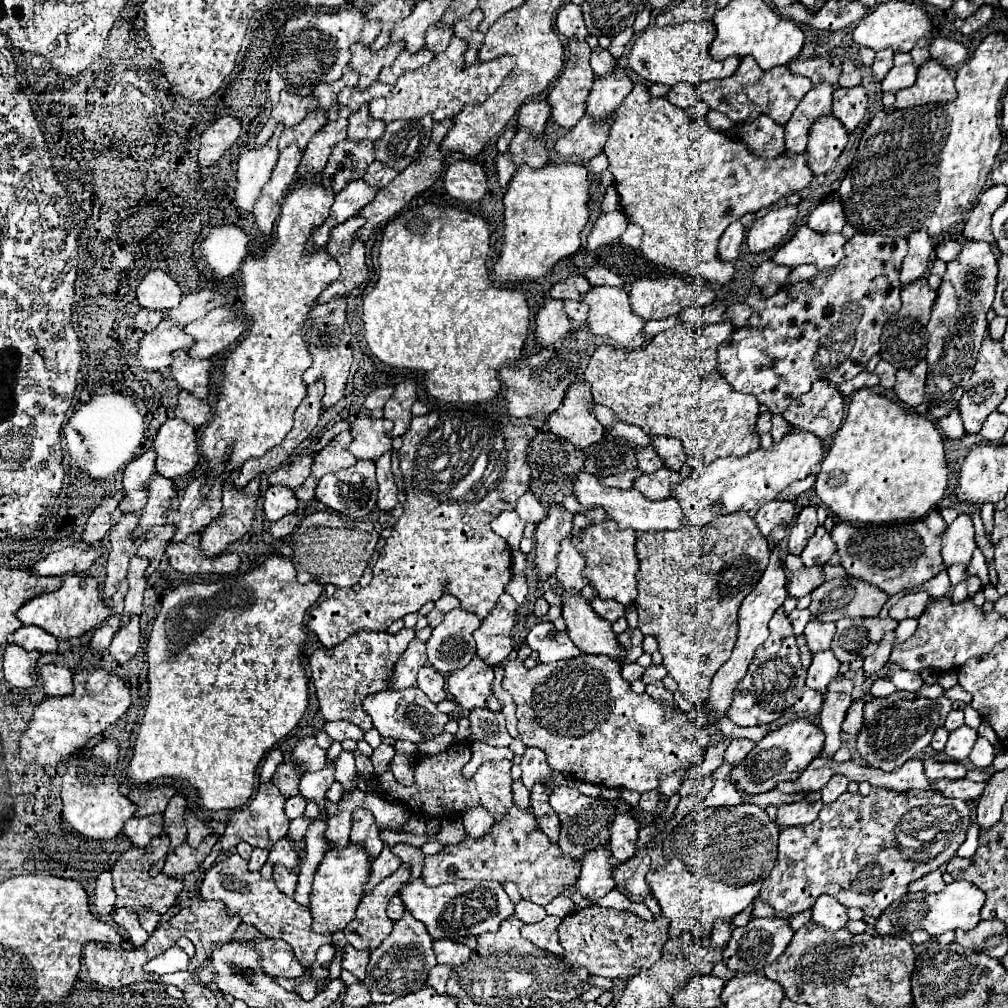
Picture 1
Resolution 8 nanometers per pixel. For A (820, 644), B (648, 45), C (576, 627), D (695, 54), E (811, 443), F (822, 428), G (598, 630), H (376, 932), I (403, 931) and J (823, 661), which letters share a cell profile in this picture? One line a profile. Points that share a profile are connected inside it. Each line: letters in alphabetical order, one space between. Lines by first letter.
A
B D
C G
E
F
H
I
J

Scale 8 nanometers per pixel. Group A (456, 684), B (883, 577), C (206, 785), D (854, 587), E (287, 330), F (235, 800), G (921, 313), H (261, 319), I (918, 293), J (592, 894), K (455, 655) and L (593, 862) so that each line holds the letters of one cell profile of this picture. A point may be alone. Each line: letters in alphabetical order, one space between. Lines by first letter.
A
B
C F
D
E H
G I
J L
K

